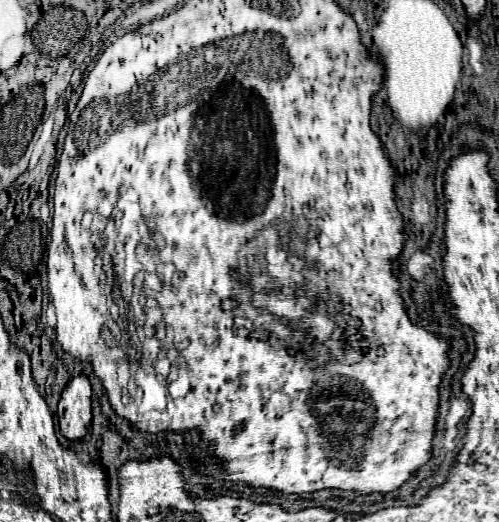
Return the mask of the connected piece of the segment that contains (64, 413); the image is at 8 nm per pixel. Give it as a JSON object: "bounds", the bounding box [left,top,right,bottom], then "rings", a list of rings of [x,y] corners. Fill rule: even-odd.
{"bounds":[58,374,92,440],"rings":[[[84,374],[70,378],[58,402],[60,430],[68,440],[84,438],[92,422],[92,386]]]}

